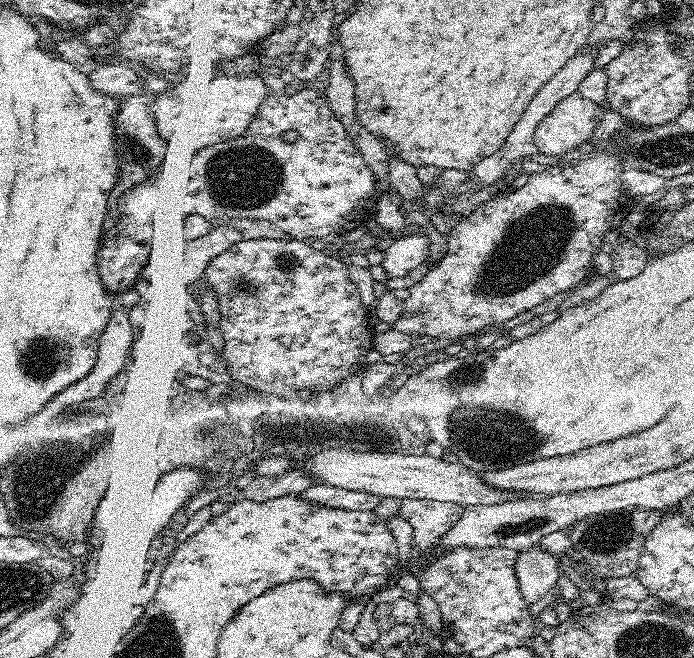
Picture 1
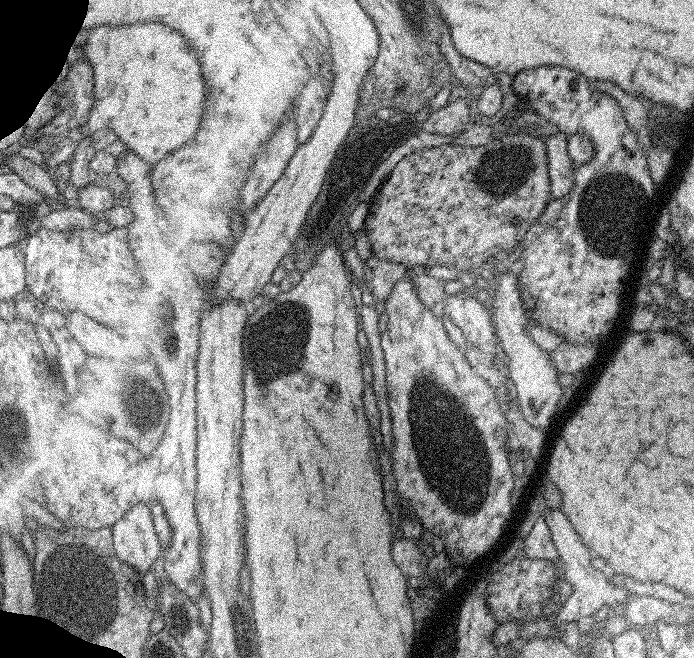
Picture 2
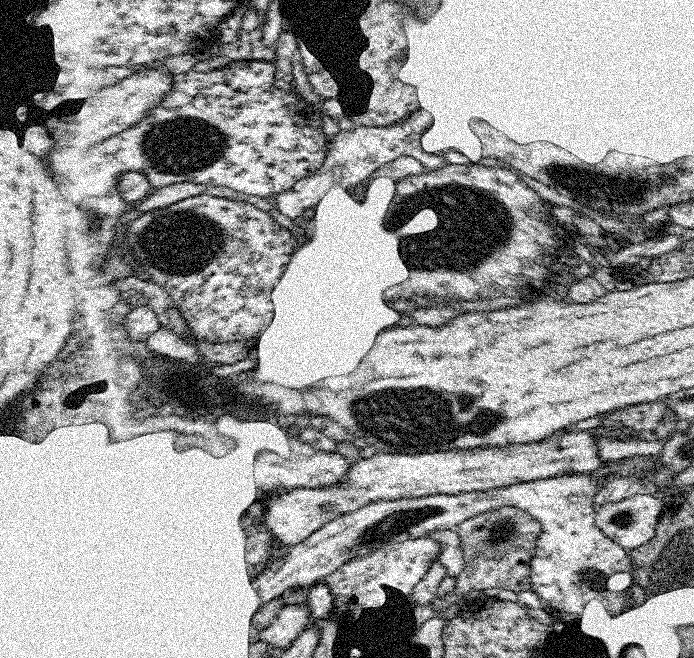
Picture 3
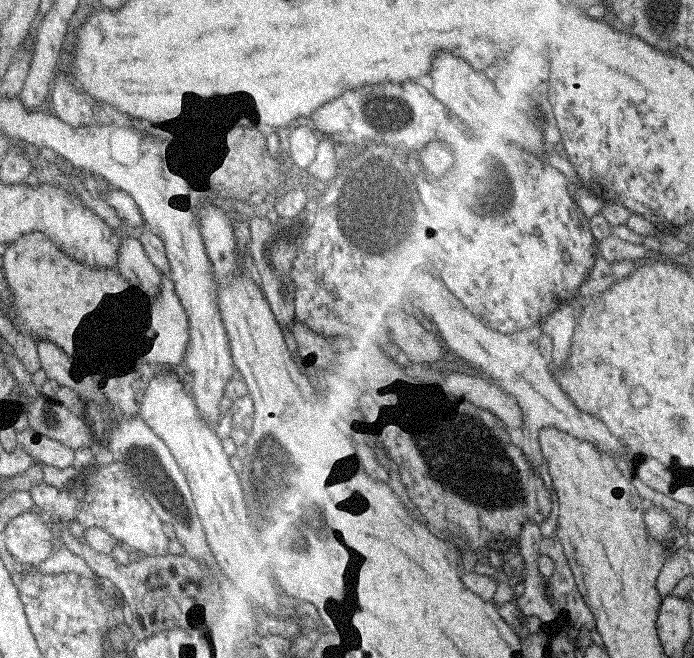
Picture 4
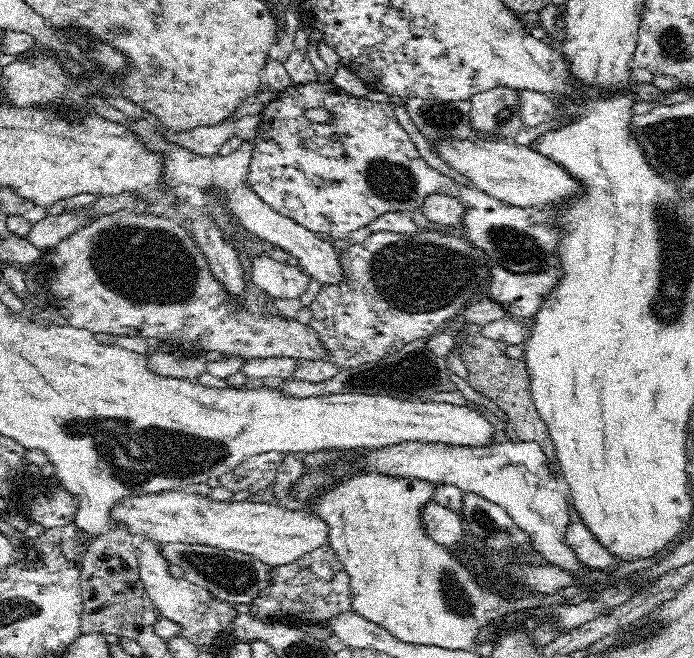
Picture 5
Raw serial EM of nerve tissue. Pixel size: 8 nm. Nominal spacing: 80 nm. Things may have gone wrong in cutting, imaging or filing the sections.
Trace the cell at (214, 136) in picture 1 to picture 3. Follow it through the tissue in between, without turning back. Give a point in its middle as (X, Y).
(118, 106)

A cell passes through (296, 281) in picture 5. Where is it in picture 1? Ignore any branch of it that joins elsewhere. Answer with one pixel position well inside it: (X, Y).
(402, 257)

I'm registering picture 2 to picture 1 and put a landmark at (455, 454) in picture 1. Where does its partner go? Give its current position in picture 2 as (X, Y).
(265, 302)

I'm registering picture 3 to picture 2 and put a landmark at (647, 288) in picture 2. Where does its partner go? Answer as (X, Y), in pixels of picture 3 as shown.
(247, 53)

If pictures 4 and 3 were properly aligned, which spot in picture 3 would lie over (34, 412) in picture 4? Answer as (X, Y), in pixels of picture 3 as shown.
(266, 653)

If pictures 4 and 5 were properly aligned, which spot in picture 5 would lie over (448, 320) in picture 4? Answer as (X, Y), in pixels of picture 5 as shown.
(281, 234)

